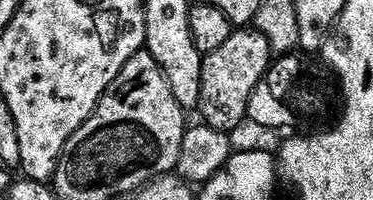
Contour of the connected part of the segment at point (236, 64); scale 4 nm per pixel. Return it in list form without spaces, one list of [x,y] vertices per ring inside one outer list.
[[[256,29],[234,30],[220,49],[204,56],[201,61],[203,93],[199,107],[205,118],[202,119],[204,126],[230,133],[244,122],[249,114],[251,93],[255,93],[255,85],[270,74],[274,59],[275,52],[269,48],[267,37],[260,35]]]

